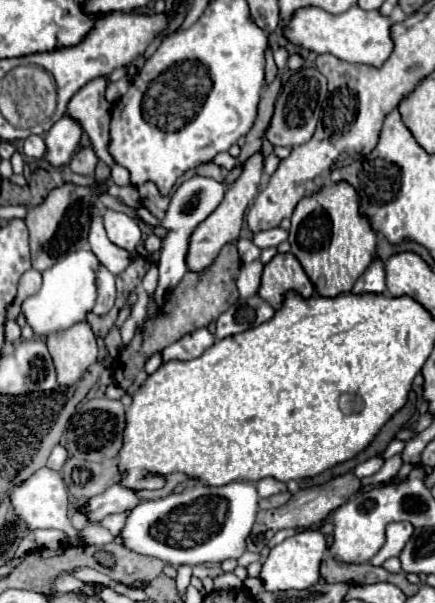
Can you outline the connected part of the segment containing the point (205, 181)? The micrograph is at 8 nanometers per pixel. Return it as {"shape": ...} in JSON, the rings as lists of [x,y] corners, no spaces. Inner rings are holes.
{"shape":[[[192,177],[188,181],[184,181],[170,197],[170,205],[166,211],[166,217],[162,219],[162,227],[166,229],[166,237],[162,239],[162,251],[160,251],[160,261],[158,261],[158,269],[160,269],[160,279],[158,279],[158,287],[156,287],[156,301],[162,303],[164,297],[180,283],[180,279],[186,275],[188,265],[186,265],[186,255],[188,255],[188,245],[190,245],[190,235],[192,231],[220,205],[220,201],[224,199],[226,193],[226,185],[210,179],[210,177]]]}

